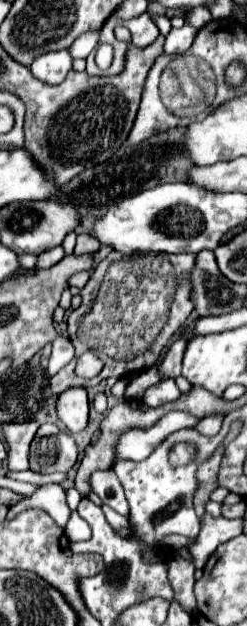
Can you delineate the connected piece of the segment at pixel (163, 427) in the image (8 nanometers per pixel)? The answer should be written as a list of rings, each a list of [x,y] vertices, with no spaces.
[[[165,413],[165,417],[161,417],[153,427],[147,429],[137,429],[137,427],[129,427],[127,431],[123,429],[123,433],[119,433],[117,443],[115,443],[115,459],[113,465],[117,461],[141,461],[145,457],[149,457],[149,453],[171,433],[177,431],[181,427],[195,427],[199,423],[199,419],[189,413]]]

